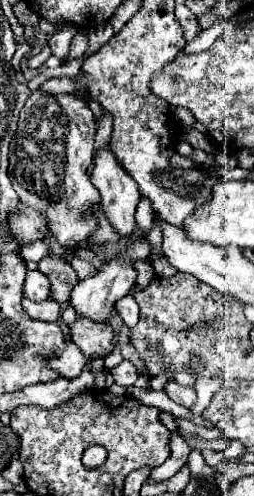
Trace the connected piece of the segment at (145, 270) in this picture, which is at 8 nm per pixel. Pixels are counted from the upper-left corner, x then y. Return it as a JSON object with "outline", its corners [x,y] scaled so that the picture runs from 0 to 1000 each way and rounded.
{"outline":[[[547,524],[547,528],[531,532],[531,540],[539,540],[539,560],[531,563],[528,583],[508,591],[563,585],[610,558],[602,536],[594,536],[594,532],[571,532],[563,524]]]}

